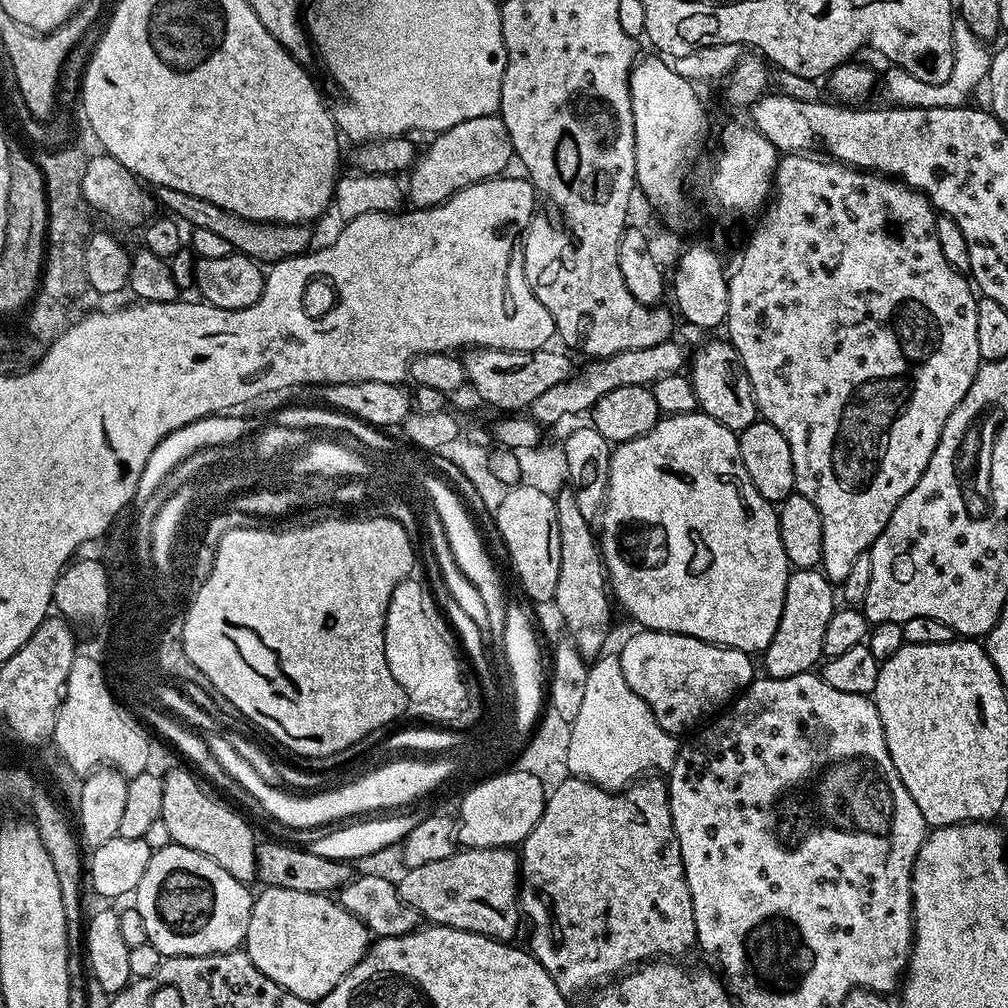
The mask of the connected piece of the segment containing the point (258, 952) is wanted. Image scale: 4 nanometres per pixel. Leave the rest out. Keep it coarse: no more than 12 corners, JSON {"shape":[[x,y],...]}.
{"shape":[[269,887],[248,956],[318,1002],[367,954],[331,895]]}

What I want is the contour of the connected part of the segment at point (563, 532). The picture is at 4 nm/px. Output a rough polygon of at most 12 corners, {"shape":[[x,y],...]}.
{"shape":[[554,499],[554,607],[585,658],[608,640],[613,601],[593,521]]}

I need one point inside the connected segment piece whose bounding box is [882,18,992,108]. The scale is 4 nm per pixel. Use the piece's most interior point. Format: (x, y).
(972, 57)

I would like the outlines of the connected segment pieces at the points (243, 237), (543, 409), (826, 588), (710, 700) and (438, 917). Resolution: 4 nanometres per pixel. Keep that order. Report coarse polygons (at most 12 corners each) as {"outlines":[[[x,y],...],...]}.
{"outlines":[[[156,188],[189,229],[210,230],[257,262],[302,256],[308,224],[247,220],[206,198]],[[675,339],[589,359],[534,398],[540,426],[680,372]],[[819,567],[789,571],[767,679],[811,672],[838,607]],[[636,630],[618,649],[630,690],[673,734],[754,679],[749,653]],[[511,847],[407,869],[425,921],[505,942],[522,928]]]}

